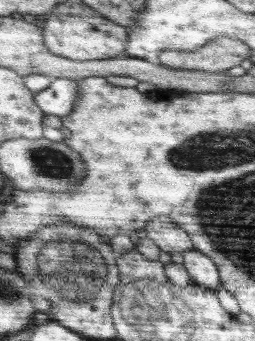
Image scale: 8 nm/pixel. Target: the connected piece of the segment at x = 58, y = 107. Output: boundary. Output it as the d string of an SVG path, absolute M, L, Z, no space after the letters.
M60 78L40 93L33 93L37 106L48 115L67 116L76 110L77 100L82 93L81 79Z

